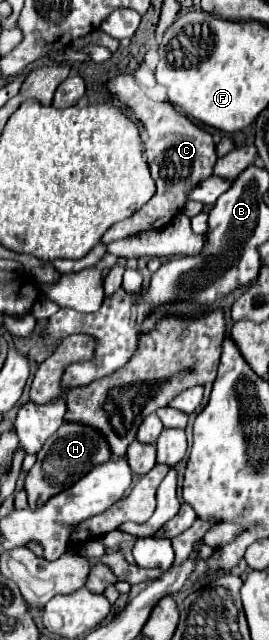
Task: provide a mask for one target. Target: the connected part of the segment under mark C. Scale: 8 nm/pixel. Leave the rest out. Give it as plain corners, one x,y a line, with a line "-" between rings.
130,74
116,76
114,80
110,80
106,84
106,88
110,90
110,94
118,96
120,102
130,106
134,110
136,118
144,124
144,128
148,132
144,156
150,164
150,172
152,172
152,178
154,178
158,190
152,196
152,200
148,204
144,204
136,214
132,214
130,218
108,228
106,234
102,236
104,244
114,242
114,240
122,240
122,238
138,234
138,232
150,232
150,230
160,230
160,228
168,226
170,220
184,210
184,204
186,204
192,188
198,182
202,182
204,178
212,176
212,168
218,160
212,136
206,130
196,128
186,116
176,112
172,104
150,100
144,94
144,90
140,88
140,84

